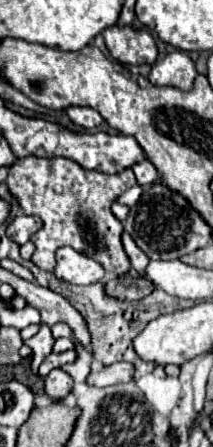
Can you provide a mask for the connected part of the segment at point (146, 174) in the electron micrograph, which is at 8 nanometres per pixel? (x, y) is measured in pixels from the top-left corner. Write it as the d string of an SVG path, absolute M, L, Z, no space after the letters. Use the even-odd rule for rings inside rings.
M144 160L144 162L140 162L140 164L134 164L132 170L134 170L136 180L138 180L140 186L150 186L150 184L154 184L154 182L160 180L158 170L154 168L154 164L152 164L150 160Z

